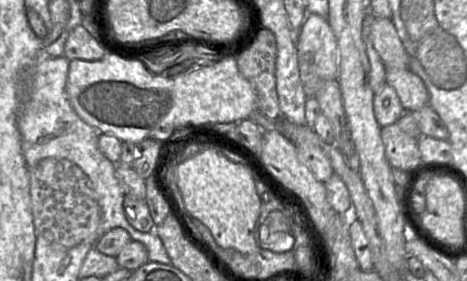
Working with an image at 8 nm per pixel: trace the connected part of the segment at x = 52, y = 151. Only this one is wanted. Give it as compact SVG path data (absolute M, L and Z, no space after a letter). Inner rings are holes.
M64 56L39 58L37 65L29 68L25 78L17 126L28 168L46 158L63 158L78 165L92 182L96 193L96 200L102 211L102 234L113 228L123 228L132 241L140 242L146 247L150 262L171 265L171 259L155 231L140 232L128 222L123 210L125 192L116 177L116 164L102 154L98 147L99 132L77 115L67 95L69 62Z

